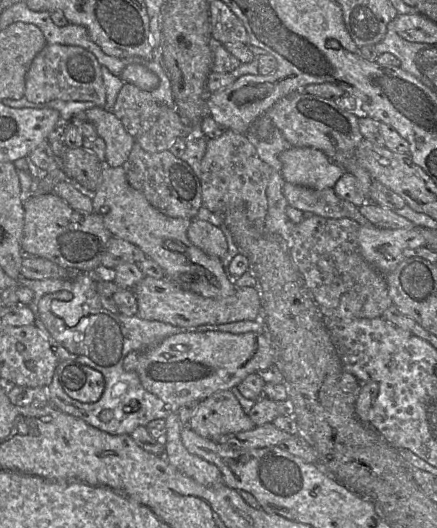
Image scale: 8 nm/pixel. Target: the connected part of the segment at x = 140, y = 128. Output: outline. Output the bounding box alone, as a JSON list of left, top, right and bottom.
[112,83,160,138]

